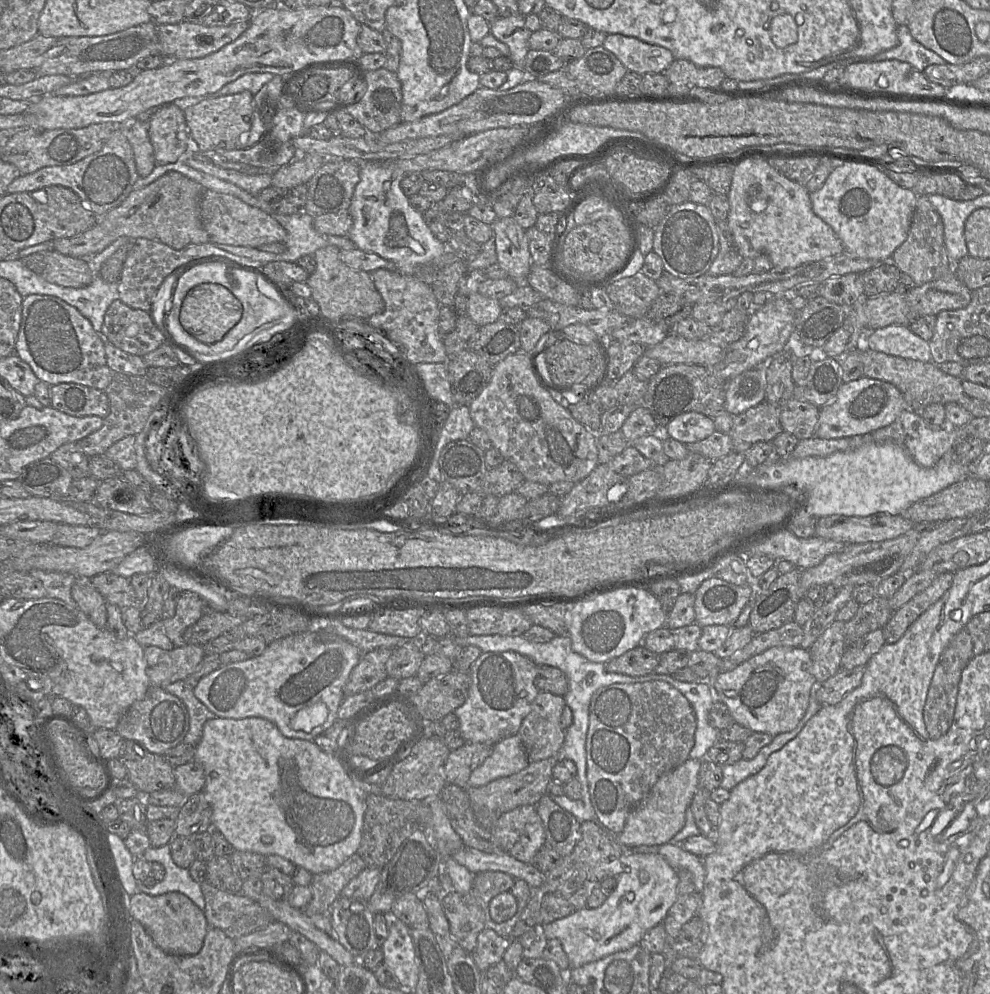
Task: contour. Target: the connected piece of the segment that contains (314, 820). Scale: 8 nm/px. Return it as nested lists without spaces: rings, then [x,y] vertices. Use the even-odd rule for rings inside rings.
[[[216,717],[205,722],[202,737],[196,745],[193,760],[200,763],[205,771],[206,784],[204,793],[212,807],[212,829],[219,830],[235,850],[255,852],[264,856],[277,854],[288,859],[295,864],[295,866],[305,868],[313,875],[336,869],[357,852],[362,835],[365,794],[355,787],[350,775],[346,773],[337,760],[335,753],[323,751],[313,740],[285,737],[273,722],[265,718],[248,717],[243,719],[230,719]]]

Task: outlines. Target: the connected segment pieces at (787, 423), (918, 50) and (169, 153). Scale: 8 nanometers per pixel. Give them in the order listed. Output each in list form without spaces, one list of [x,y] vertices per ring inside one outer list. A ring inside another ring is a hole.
[[[792,397],[781,407],[780,423],[783,431],[794,435],[798,440],[815,436],[820,409]]]
[[[897,25],[898,44],[886,51],[876,54],[872,59],[856,59],[856,61],[899,60],[909,63],[923,72],[930,65],[944,65],[947,62],[935,52],[917,42],[906,25]]]
[[[165,104],[151,111],[147,119],[148,133],[151,140],[155,161],[159,165],[174,163],[184,158],[190,151],[190,136],[183,110],[175,104]]]

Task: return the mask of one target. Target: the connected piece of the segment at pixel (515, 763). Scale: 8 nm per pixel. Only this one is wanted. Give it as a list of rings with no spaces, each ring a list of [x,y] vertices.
[[[519,735],[506,737],[494,744],[490,755],[471,772],[467,785],[483,786],[495,779],[516,774],[530,762]]]

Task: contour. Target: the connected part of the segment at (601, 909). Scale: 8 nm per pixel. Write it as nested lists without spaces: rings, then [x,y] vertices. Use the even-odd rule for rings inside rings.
[[[623,853],[620,856],[625,871],[617,877],[617,885],[608,894],[604,903],[597,908],[574,910],[570,915],[543,926],[548,940],[558,939],[566,953],[570,969],[581,967],[597,961],[610,954],[630,949],[639,942],[643,935],[652,927],[662,924],[668,910],[677,898],[679,883],[678,871],[673,869],[658,853]]]

